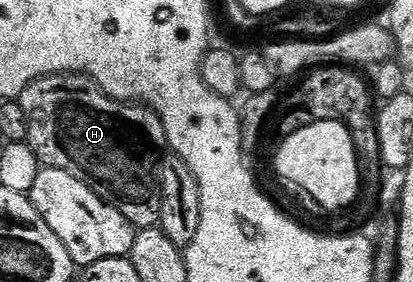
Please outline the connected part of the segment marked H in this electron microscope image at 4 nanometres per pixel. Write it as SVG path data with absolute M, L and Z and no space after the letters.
M74 74L48 76L45 80L33 82L18 96L17 102L23 108L23 113L27 119L27 138L25 143L37 154L37 158L42 167L65 170L69 174L73 174L73 178L77 178L83 183L84 189L90 190L96 196L100 196L104 204L112 204L136 229L146 230L154 227L158 223L163 193L161 191L161 180L157 175L157 156L155 160L155 151L157 151L159 147L162 149L164 145L166 145L167 135L165 134L165 126L161 122L161 118L153 109L146 106L132 106L130 103L121 100L110 99L100 88L95 87L95 83L93 83L90 78Z

